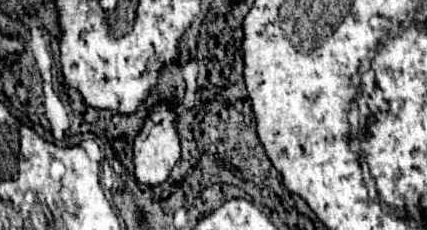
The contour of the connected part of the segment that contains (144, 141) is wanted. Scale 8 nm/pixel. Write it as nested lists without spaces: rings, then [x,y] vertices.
[[[169,103],[155,105],[149,119],[145,121],[143,129],[135,137],[133,165],[135,165],[135,179],[139,183],[161,185],[169,177],[173,165],[179,161],[181,149],[179,149],[179,133],[175,129],[175,119],[177,119],[177,113]]]

